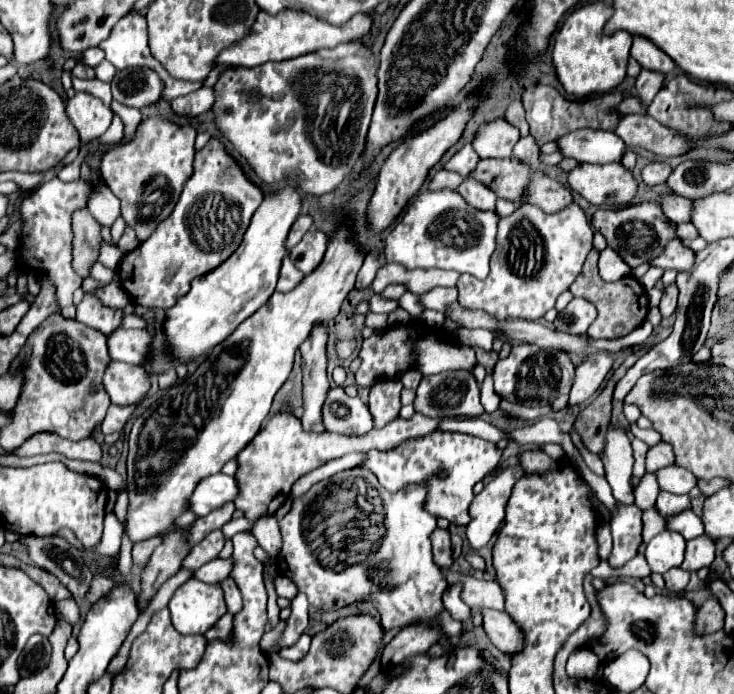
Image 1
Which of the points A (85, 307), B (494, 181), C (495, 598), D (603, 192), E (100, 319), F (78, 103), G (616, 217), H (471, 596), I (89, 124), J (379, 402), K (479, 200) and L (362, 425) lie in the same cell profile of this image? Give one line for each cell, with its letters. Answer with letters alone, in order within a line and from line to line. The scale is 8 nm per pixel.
A E
B
C H
D
F I
G
J
K
L

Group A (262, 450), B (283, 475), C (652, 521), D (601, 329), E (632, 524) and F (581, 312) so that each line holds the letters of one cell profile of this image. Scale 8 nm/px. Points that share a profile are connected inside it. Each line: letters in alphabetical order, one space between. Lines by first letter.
A B
C
D
E
F

